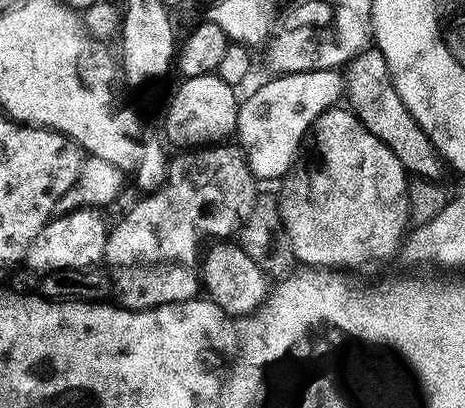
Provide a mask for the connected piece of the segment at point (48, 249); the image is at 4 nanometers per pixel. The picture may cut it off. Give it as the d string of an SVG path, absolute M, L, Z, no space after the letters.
M81 207L78 211L68 211L50 219L43 233L35 237L31 249L27 249L24 266L30 267L41 277L63 269L98 266L105 258L111 230L110 224L105 224L105 219L101 215L104 214L100 210Z

